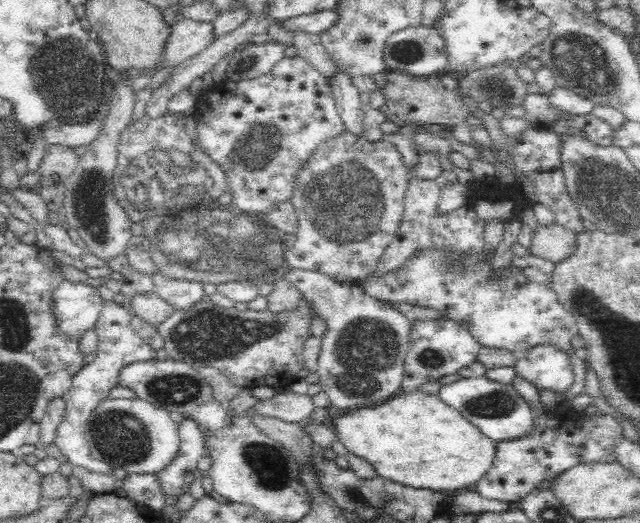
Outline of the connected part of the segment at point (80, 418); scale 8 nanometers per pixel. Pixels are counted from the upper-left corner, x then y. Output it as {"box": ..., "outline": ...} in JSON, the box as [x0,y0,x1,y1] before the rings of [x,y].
{"box":[53,301,156,475],"outline":[[[106,301],[101,308],[97,324],[98,333],[97,350],[94,360],[83,366],[74,376],[71,387],[61,397],[65,401],[66,410],[55,432],[53,442],[58,446],[62,455],[68,458],[73,466],[83,466],[98,474],[113,475],[113,468],[104,461],[98,461],[91,455],[89,446],[85,442],[86,420],[90,418],[95,409],[110,396],[110,390],[118,385],[118,376],[122,368],[132,362],[146,362],[154,360],[156,352],[131,325],[130,313],[118,302]]]}

